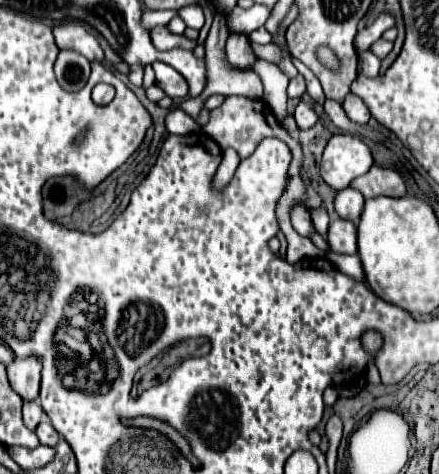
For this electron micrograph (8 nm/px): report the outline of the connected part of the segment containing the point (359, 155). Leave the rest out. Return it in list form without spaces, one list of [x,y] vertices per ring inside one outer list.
[[[349,133],[333,135],[323,151],[321,161],[321,177],[335,191],[349,187],[349,183],[367,173],[371,169],[373,157],[369,147],[357,137]]]

